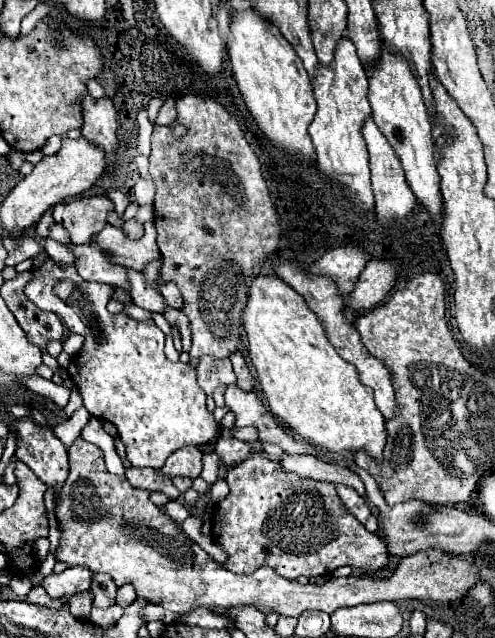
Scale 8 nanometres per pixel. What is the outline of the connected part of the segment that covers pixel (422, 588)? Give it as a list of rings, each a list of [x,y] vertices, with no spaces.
[[[78,437],[68,447],[70,475],[56,495],[56,517],[60,527],[60,545],[56,559],[68,567],[86,565],[92,573],[106,573],[116,585],[132,583],[140,597],[166,605],[166,609],[184,613],[194,607],[234,607],[254,605],[260,611],[276,611],[278,615],[300,617],[302,611],[318,609],[334,613],[340,607],[380,601],[454,601],[462,599],[478,581],[476,565],[470,555],[446,555],[442,551],[414,553],[404,557],[398,567],[382,577],[378,573],[362,573],[350,577],[328,579],[324,585],[300,585],[288,581],[268,569],[258,567],[250,575],[238,575],[220,567],[210,555],[168,519],[160,507],[148,499],[148,491],[136,489],[126,477],[108,473],[102,451]]]

